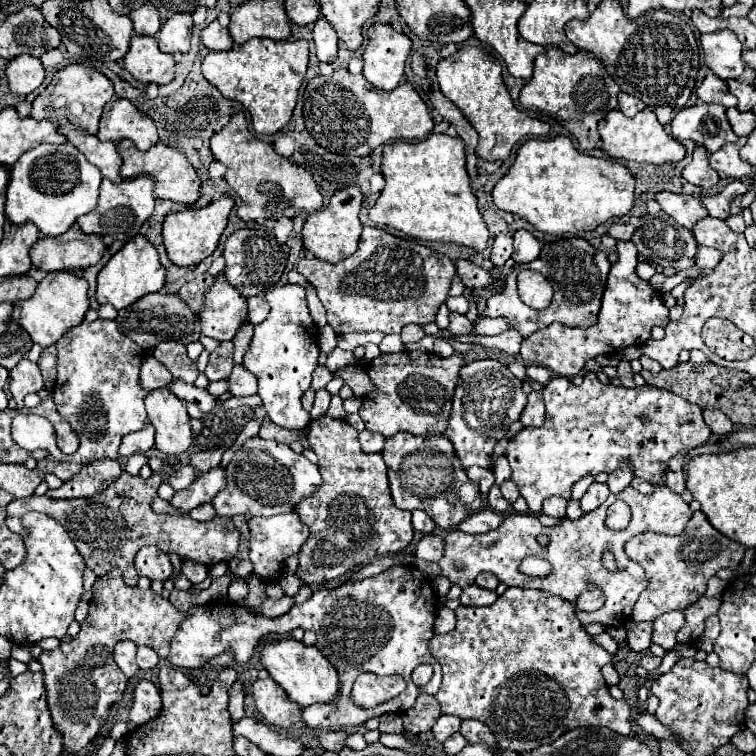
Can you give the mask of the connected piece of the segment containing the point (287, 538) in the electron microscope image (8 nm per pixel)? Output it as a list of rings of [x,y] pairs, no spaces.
[[[295,511],[291,513],[283,513],[283,515],[275,515],[269,519],[263,517],[253,517],[249,521],[249,529],[251,529],[251,547],[249,547],[249,559],[253,563],[253,573],[261,579],[265,579],[265,583],[277,583],[285,559],[293,553],[299,551],[299,547],[307,541],[309,537],[309,529],[303,527],[303,523],[299,521],[299,515]]]

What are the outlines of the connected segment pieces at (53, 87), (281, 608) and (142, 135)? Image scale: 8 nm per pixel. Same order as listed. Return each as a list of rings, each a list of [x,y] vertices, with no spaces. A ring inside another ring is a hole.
[[[67,65],[53,75],[53,81],[39,93],[33,101],[31,117],[33,119],[49,119],[55,125],[75,123],[83,127],[87,133],[95,135],[101,119],[103,105],[113,97],[113,83],[99,71],[85,65]]]
[[[283,597],[283,599],[265,599],[263,601],[263,615],[269,619],[275,619],[283,613],[287,613],[293,607],[293,597]]]
[[[117,99],[111,103],[109,119],[105,119],[105,127],[99,127],[97,137],[115,143],[131,139],[141,151],[151,149],[159,141],[155,121],[143,115],[129,99]]]

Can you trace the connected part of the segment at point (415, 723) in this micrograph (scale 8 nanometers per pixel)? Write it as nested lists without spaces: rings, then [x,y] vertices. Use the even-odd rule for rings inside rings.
[[[421,693],[415,701],[415,705],[411,709],[407,709],[405,713],[401,713],[403,725],[405,725],[405,733],[409,735],[421,735],[431,731],[435,719],[439,719],[441,711],[439,711],[439,703],[435,703],[435,697]]]

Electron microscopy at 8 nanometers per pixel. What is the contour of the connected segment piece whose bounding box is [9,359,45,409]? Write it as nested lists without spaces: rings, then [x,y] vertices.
[[[21,359],[19,365],[15,369],[11,369],[11,383],[9,383],[9,391],[13,395],[13,399],[17,401],[17,407],[23,407],[23,397],[27,393],[39,391],[43,389],[45,381],[41,377],[39,365],[29,361],[29,359]]]

